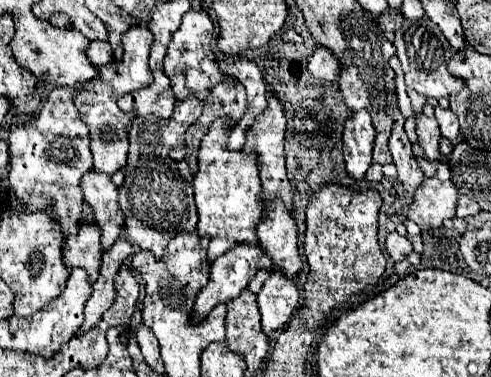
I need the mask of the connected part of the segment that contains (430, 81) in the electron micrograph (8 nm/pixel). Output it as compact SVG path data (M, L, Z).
M427 17L417 19L417 21L403 19L401 29L395 31L393 45L397 49L397 57L399 57L403 73L405 73L405 83L407 83L407 87L415 89L417 93L425 95L427 99L441 99L441 97L449 97L451 93L455 93L463 87L463 81L459 81L459 77L453 77L447 71L447 63L453 57L451 45L447 43L447 39L439 31L439 27L435 27L433 21L429 21Z

